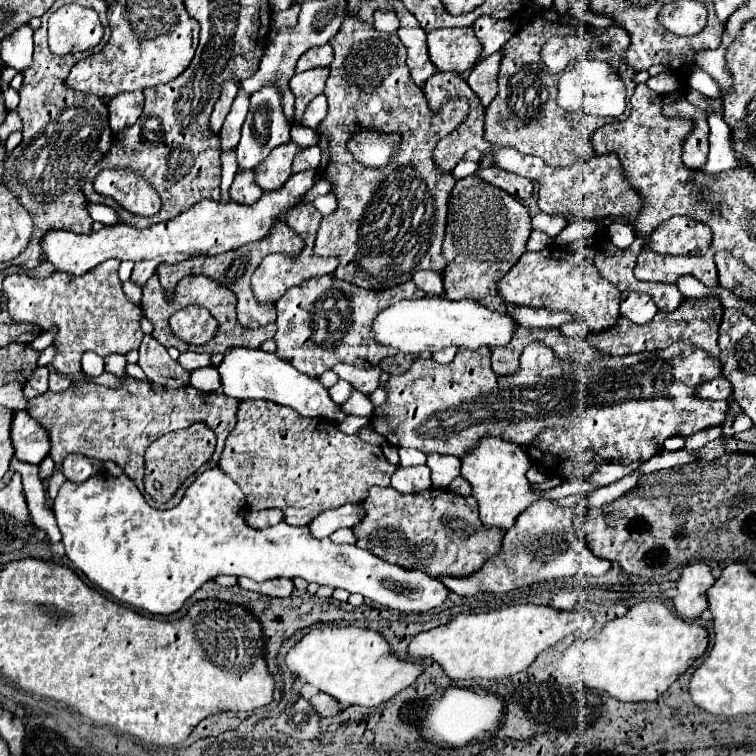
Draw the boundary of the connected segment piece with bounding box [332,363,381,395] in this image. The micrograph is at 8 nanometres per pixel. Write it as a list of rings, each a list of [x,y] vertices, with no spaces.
[[[339,363],[332,370],[338,375],[339,379],[346,380],[356,390],[365,395],[371,394],[379,385],[381,369],[378,366],[360,369],[352,365]]]

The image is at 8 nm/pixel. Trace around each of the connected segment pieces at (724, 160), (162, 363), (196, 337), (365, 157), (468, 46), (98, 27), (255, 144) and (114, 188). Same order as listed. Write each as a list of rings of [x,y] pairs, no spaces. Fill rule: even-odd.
[[[689,90],[687,92],[687,100],[707,114],[709,126],[711,126],[709,160],[701,168],[701,172],[705,172],[705,174],[717,174],[717,172],[723,172],[723,170],[729,170],[729,168],[743,168],[745,162],[733,154],[735,150],[733,150],[733,144],[729,142],[729,134],[731,134],[729,130],[731,128],[723,120],[723,114],[721,112],[713,112],[713,108],[705,102],[703,94],[697,92],[697,90]]]
[[[145,336],[139,346],[139,366],[145,376],[165,388],[185,388],[189,384],[189,370],[177,360],[171,360],[167,348],[161,346],[153,336]]]
[[[187,306],[171,316],[173,334],[193,346],[207,344],[217,334],[217,328],[217,318],[213,318],[213,314],[203,306]]]
[[[357,132],[349,142],[351,154],[355,154],[355,158],[369,168],[385,166],[385,162],[391,158],[397,146],[399,134],[381,134],[381,132]]]
[[[441,28],[427,34],[427,50],[437,70],[463,74],[475,66],[481,44],[473,28]]]
[[[65,4],[49,18],[49,48],[53,54],[93,50],[103,38],[103,24],[93,8]]]
[[[265,86],[257,92],[251,94],[251,108],[245,118],[243,130],[241,130],[241,140],[237,144],[237,162],[239,162],[239,172],[243,170],[255,170],[265,156],[279,144],[285,144],[291,140],[289,136],[289,122],[285,122],[285,116],[281,114],[281,94],[273,90],[273,86]]]
[[[105,168],[95,180],[93,188],[101,196],[111,196],[127,212],[135,216],[153,216],[161,210],[161,196],[139,172],[123,168]]]

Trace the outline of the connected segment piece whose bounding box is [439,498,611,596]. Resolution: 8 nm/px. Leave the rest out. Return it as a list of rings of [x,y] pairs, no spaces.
[[[539,498],[517,516],[513,528],[509,528],[507,534],[503,536],[501,552],[491,556],[483,564],[483,568],[477,570],[477,574],[465,578],[441,576],[439,580],[459,596],[475,596],[479,592],[511,592],[515,588],[523,588],[533,582],[567,578],[575,574],[603,576],[611,568],[611,562],[597,558],[589,550],[585,536],[577,532],[573,524],[573,516],[575,516],[573,508],[561,508],[547,498]]]

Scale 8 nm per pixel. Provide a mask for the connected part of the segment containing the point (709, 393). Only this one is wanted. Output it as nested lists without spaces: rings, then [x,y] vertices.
[[[717,376],[715,380],[709,380],[695,388],[695,396],[705,400],[727,400],[732,393],[733,385],[723,376]]]

